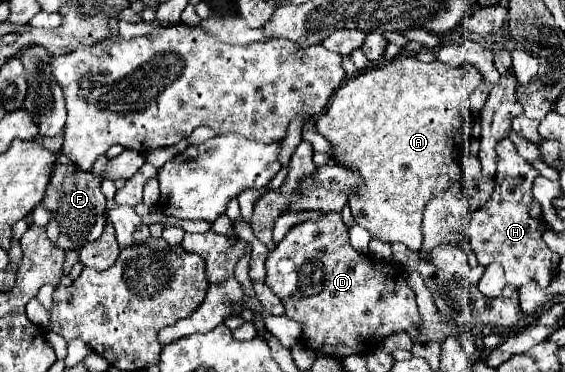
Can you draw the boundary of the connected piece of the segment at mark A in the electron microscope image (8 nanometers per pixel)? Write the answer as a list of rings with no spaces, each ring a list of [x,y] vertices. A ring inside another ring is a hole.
[[[395,57],[393,61],[371,67],[355,79],[343,83],[335,93],[325,113],[315,121],[317,131],[331,143],[333,161],[359,173],[363,185],[351,189],[349,207],[359,225],[363,225],[373,239],[387,243],[405,243],[411,251],[419,251],[423,243],[421,219],[427,201],[447,191],[451,183],[462,175],[459,159],[469,149],[471,112],[469,97],[481,85],[483,75],[475,65],[459,67],[439,61],[423,63],[415,57]]]

